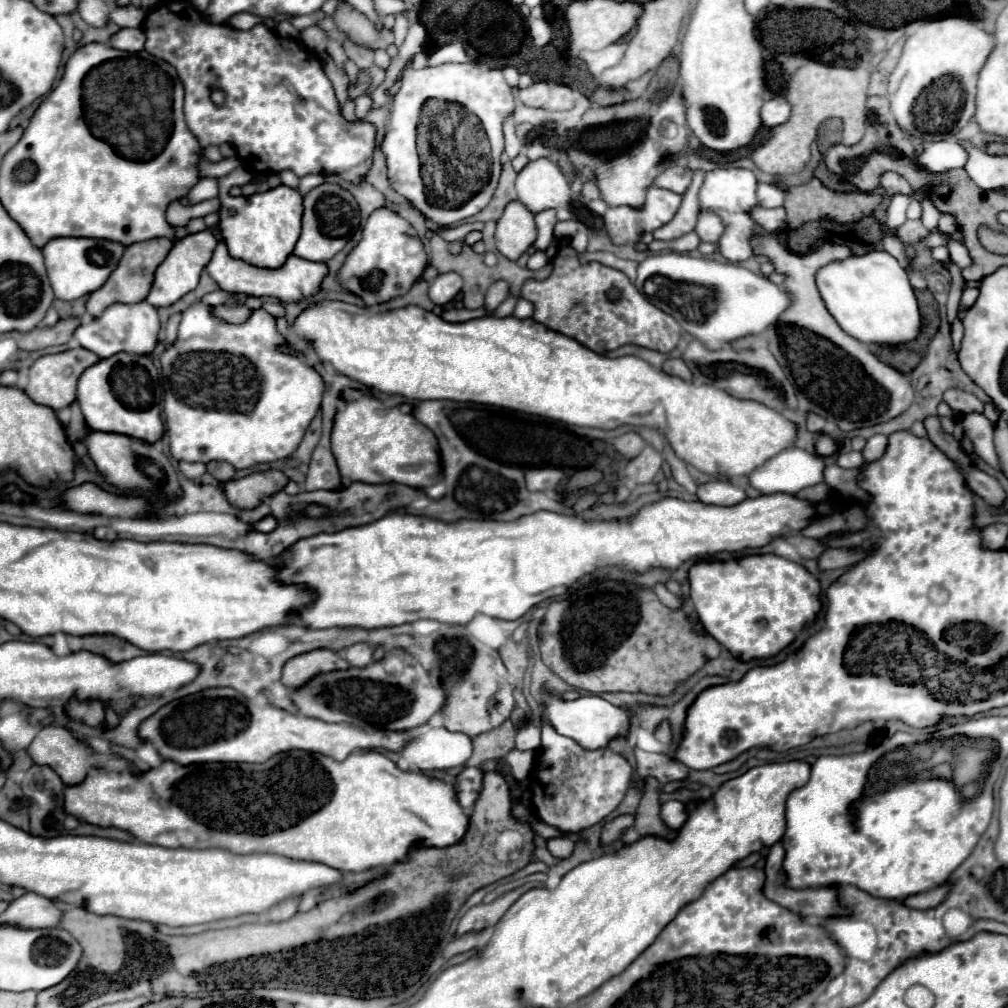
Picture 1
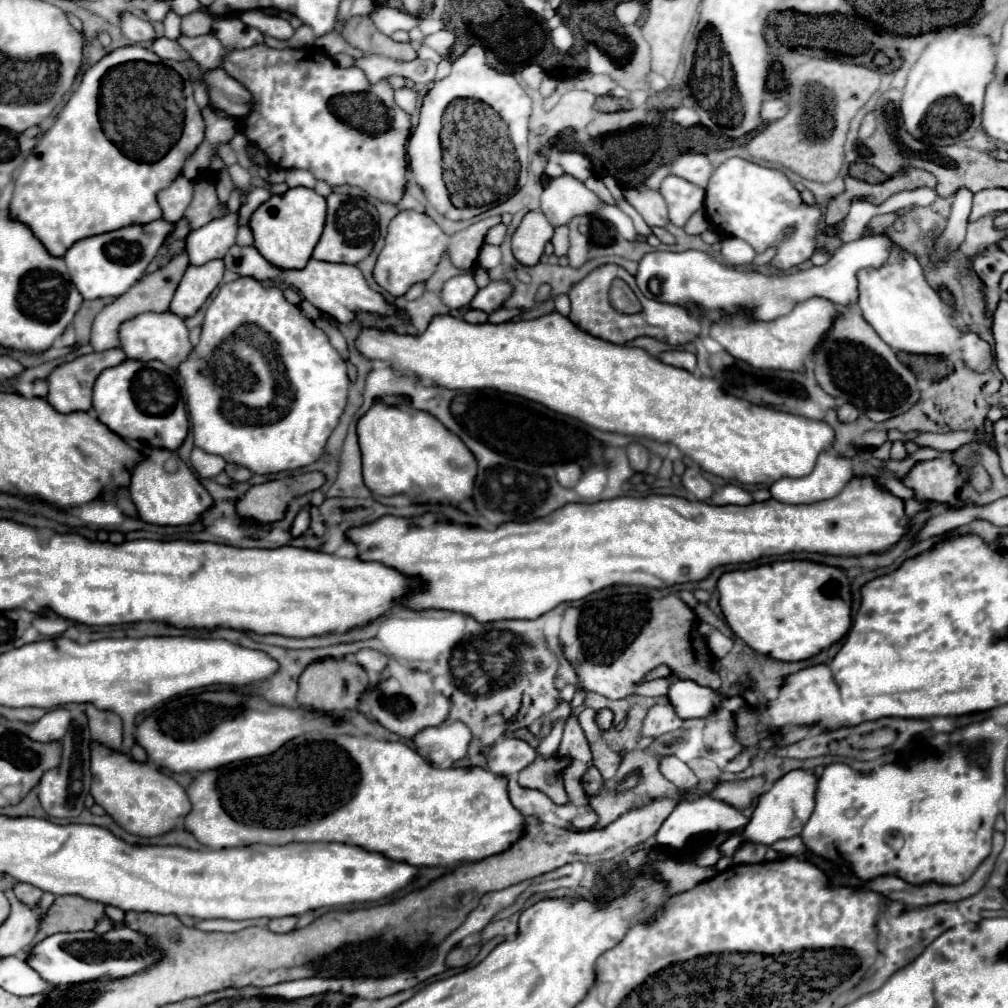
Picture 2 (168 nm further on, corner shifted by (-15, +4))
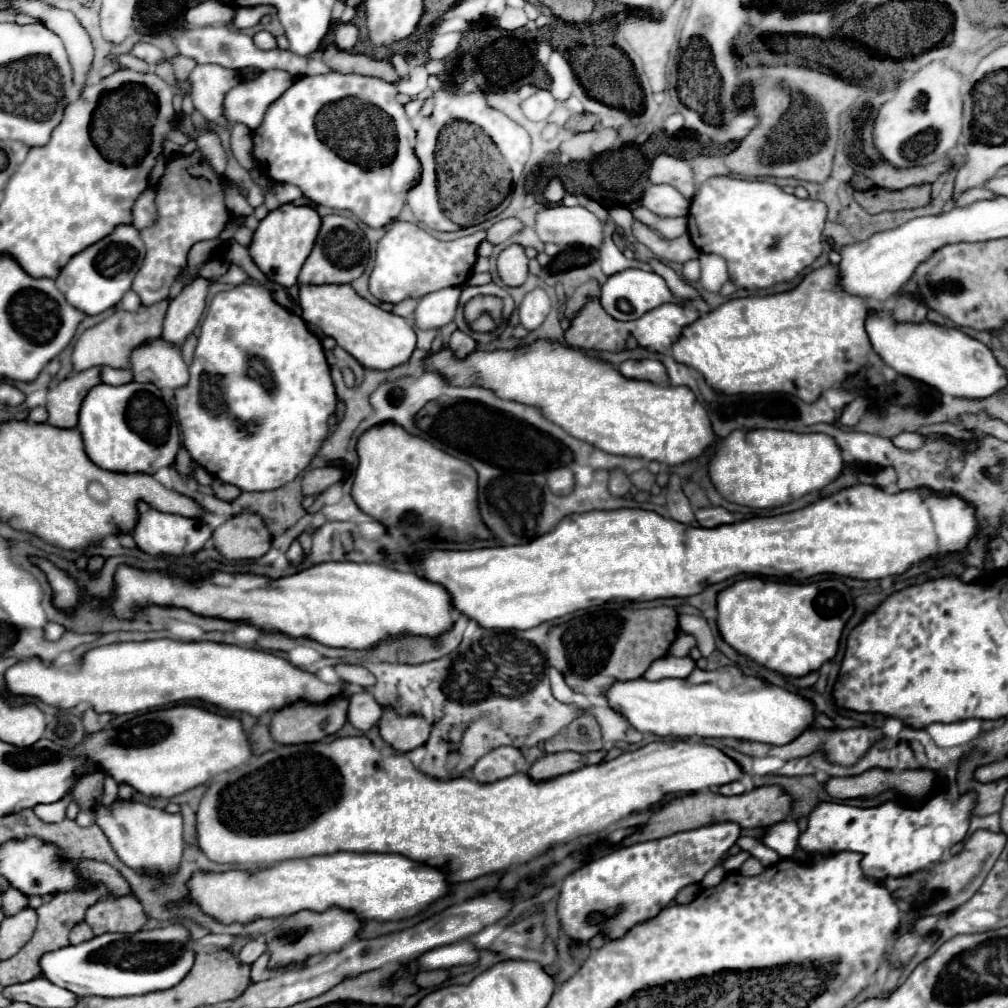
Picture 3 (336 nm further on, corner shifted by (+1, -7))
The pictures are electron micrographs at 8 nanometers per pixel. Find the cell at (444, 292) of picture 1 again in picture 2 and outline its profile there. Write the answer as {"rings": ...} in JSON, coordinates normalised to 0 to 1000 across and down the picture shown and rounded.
{"rings":[[[454,272],[440,282],[438,300],[448,308],[460,306],[466,302],[466,298],[470,296],[472,290],[474,290],[474,286],[470,282],[470,274],[468,272]]]}

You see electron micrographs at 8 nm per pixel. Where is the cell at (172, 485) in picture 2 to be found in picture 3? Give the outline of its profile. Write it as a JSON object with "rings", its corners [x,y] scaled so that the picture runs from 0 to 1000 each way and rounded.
{"rings":[[[139,499],[137,507],[139,507],[139,515],[137,515],[137,521],[135,521],[131,533],[133,533],[135,541],[147,551],[190,551],[190,549],[196,549],[198,545],[202,545],[210,531],[210,527],[206,525],[206,521],[202,517],[159,509],[159,507],[149,505],[145,499]]]}

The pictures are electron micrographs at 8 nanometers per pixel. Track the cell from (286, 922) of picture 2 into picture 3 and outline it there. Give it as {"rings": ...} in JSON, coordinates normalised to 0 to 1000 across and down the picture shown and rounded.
{"rings":[[[246,934],[236,945],[236,953],[240,957],[250,957],[262,943],[264,943],[264,938],[260,934]]]}

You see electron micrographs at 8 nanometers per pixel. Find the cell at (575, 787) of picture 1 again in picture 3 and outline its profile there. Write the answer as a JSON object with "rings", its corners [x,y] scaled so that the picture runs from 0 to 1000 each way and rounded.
{"rings":[[[550,662],[546,664],[546,678],[548,678],[548,688],[554,695],[558,697],[571,697],[571,699],[579,699],[579,701],[585,701],[587,695],[581,691],[581,689],[575,689],[571,686],[567,686],[562,678],[560,678],[560,672],[556,670],[556,666],[552,666]]]}

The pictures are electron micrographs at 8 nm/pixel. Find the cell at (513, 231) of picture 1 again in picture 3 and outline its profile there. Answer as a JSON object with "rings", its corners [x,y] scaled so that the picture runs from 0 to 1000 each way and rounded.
{"rings":[[[506,243],[494,253],[494,273],[504,285],[514,285],[522,279],[524,255],[520,253],[520,245]]]}

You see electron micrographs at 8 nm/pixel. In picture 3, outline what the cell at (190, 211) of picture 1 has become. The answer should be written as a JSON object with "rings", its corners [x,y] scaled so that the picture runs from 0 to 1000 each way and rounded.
{"rings":[[[117,223],[107,235],[89,243],[87,247],[73,253],[56,277],[56,285],[63,291],[65,299],[79,307],[83,313],[97,313],[113,305],[121,293],[129,287],[143,259],[143,241],[131,223]]]}

